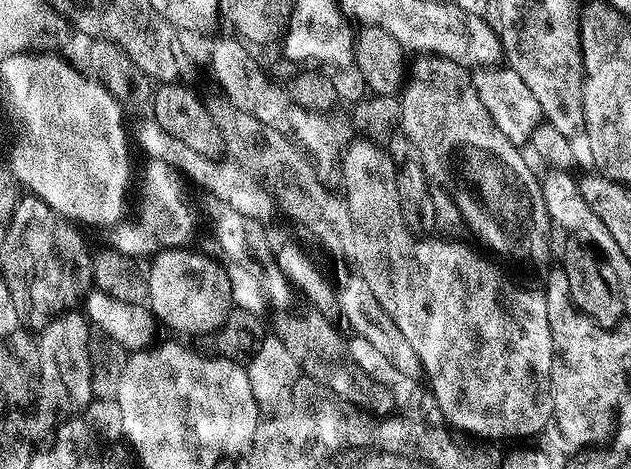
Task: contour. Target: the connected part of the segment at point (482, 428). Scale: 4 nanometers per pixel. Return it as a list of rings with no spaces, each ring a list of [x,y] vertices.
[[[357,137],[354,138],[343,151],[343,157],[345,157],[345,160],[341,163],[341,183],[345,186],[345,191],[343,190],[343,198],[347,205],[347,209],[351,213],[351,221],[353,222],[353,238],[343,252],[343,259],[346,259],[346,261],[353,266],[350,268],[352,268],[352,270],[361,278],[364,287],[371,289],[371,293],[375,297],[378,308],[383,312],[385,318],[397,326],[399,333],[403,333],[408,350],[413,350],[414,357],[421,362],[421,367],[425,370],[426,377],[429,378],[429,387],[433,390],[433,399],[437,402],[437,407],[441,410],[442,417],[446,419],[442,420],[444,420],[454,432],[464,433],[466,436],[478,435],[481,439],[515,439],[517,437],[523,439],[527,435],[539,434],[544,427],[548,428],[550,426],[551,416],[553,414],[553,406],[549,404],[549,378],[551,377],[551,365],[553,364],[553,342],[551,341],[551,325],[547,321],[547,301],[545,300],[544,290],[537,289],[537,291],[532,291],[529,287],[520,287],[519,284],[512,283],[507,276],[501,275],[500,269],[488,259],[488,257],[490,258],[488,254],[485,254],[486,256],[480,255],[475,248],[468,247],[465,243],[456,243],[453,239],[416,239],[416,237],[409,232],[409,229],[411,229],[410,224],[403,218],[401,204],[398,202],[398,195],[394,190],[394,184],[391,182],[391,171],[390,169],[388,171],[388,169],[385,168],[385,155],[376,147],[376,145],[378,145],[376,142],[370,141],[368,138]]]

